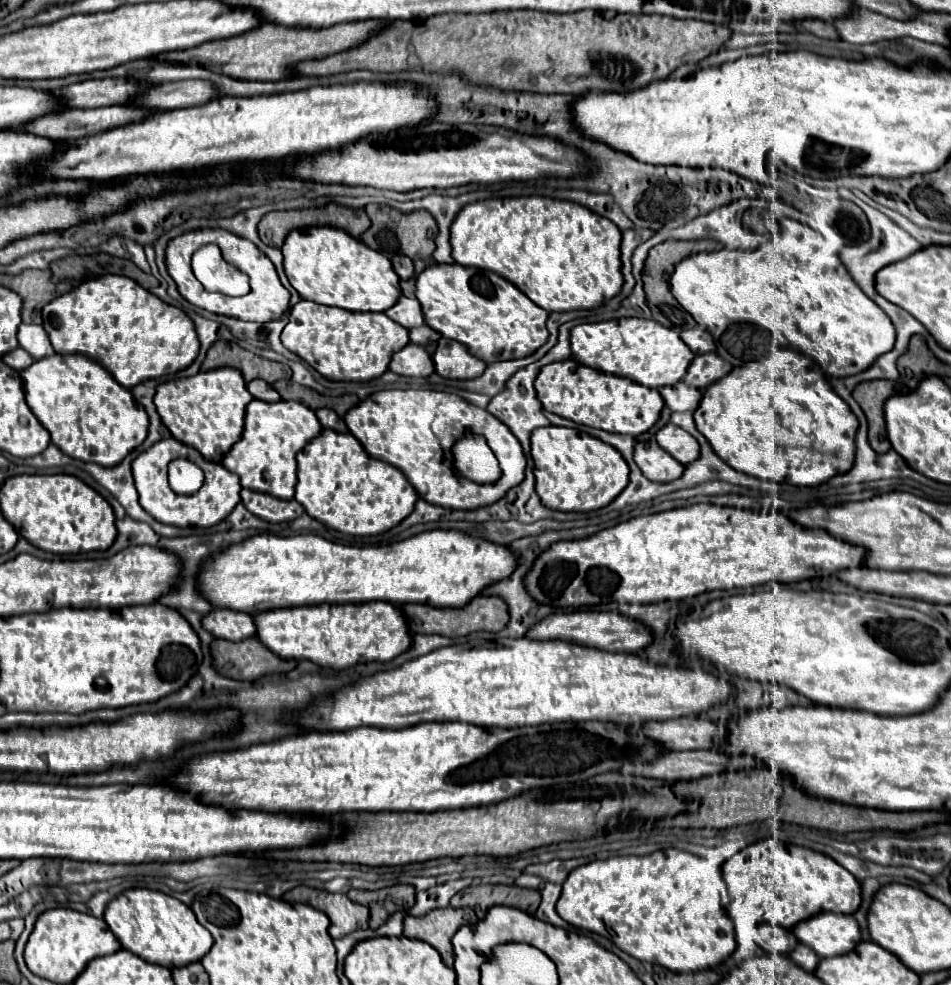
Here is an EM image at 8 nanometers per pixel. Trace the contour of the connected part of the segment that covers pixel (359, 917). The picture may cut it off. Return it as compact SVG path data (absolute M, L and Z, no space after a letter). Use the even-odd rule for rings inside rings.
M305 887L305 891L301 891L301 901L323 911L331 919L329 935L333 939L345 937L347 933L353 933L357 929L367 929L369 909L353 903L343 893L327 893L321 889Z

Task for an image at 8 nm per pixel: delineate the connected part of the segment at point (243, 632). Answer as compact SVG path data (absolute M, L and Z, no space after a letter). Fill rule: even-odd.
M213 609L201 619L201 625L217 639L227 639L227 641L241 641L255 635L253 617L245 613L237 613L237 611Z

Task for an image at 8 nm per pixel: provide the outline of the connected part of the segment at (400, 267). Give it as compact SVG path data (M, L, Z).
M395 255L393 257L393 269L401 279L411 279L415 275L413 261L407 255Z

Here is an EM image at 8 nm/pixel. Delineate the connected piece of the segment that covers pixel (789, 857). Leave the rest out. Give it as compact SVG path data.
M773 837L741 849L721 869L731 897L727 913L741 923L771 923L791 929L799 921L823 911L855 913L861 903L859 881L847 869L823 853L785 845Z

